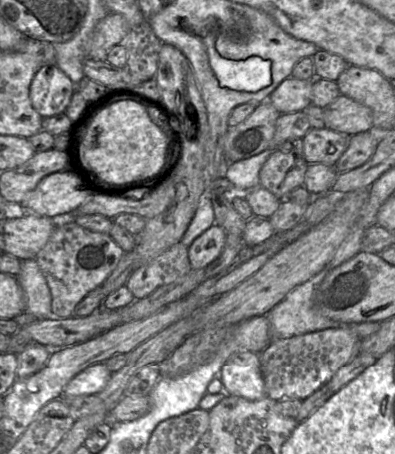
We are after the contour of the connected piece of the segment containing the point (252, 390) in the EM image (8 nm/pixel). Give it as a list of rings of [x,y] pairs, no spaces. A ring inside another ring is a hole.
[[[251,351],[232,354],[220,370],[220,380],[228,395],[259,400],[266,396],[260,355]]]

